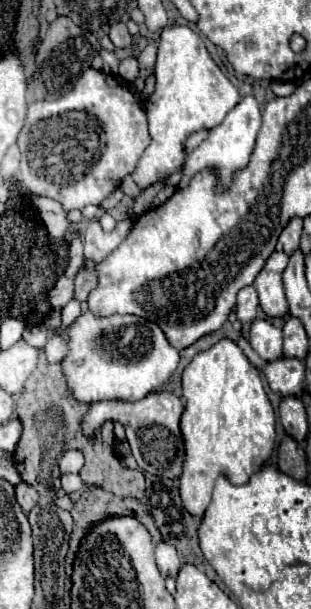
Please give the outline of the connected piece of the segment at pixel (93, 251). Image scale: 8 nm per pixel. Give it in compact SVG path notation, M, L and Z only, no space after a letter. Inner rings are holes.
M130 219L118 221L116 231L112 231L112 233L104 233L100 229L100 223L92 221L88 225L88 233L84 235L84 257L94 263L100 263L114 247L118 247L128 237L130 229L132 229Z

